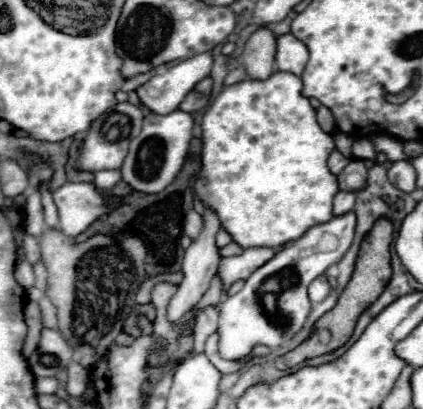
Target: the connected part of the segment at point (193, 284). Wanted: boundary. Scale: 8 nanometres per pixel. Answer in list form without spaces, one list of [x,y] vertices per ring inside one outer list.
[[[204,210],[204,230],[202,230],[202,236],[198,236],[196,242],[190,244],[190,248],[186,250],[184,254],[184,262],[182,262],[182,268],[184,268],[184,278],[182,282],[178,284],[178,290],[176,294],[172,296],[170,304],[168,304],[168,310],[166,310],[166,316],[168,316],[168,322],[172,324],[178,324],[186,312],[190,312],[202,298],[202,294],[208,290],[212,278],[216,276],[216,268],[218,268],[218,248],[214,244],[214,236],[216,232],[220,230],[220,222],[218,222],[218,216],[214,216],[214,212],[210,210]]]

